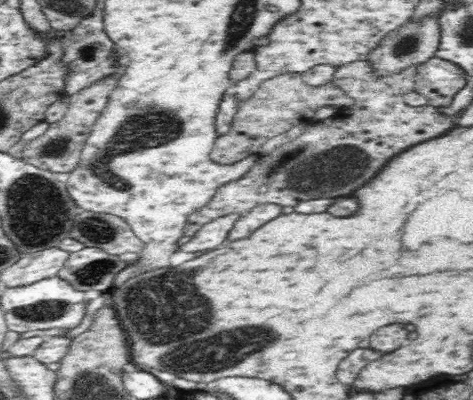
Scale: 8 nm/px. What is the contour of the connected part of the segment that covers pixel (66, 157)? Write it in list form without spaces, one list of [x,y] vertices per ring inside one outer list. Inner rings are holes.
[[[108,77],[88,89],[78,91],[76,95],[68,97],[67,112],[57,123],[50,127],[39,137],[30,140],[22,149],[22,157],[32,159],[32,165],[44,165],[52,173],[70,173],[80,165],[81,154],[85,149],[85,143],[90,131],[101,117],[106,107],[109,95],[114,92],[119,77]]]

